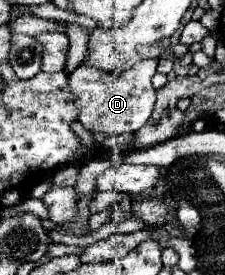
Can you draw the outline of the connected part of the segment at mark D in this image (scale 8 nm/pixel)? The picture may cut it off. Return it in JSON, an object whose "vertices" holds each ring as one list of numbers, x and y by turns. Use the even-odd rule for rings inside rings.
{"vertices":[[148,58,138,64,134,64,130,70,122,72,120,76,116,74,106,74,106,70,98,70,94,66,86,66,84,62,68,76,70,90,76,96,76,106,80,110,78,120,84,124,86,130,90,132,104,132,104,134,124,134,124,132,136,132,152,114,154,102,156,102,156,90,152,86,152,76,156,74,158,58]]}

